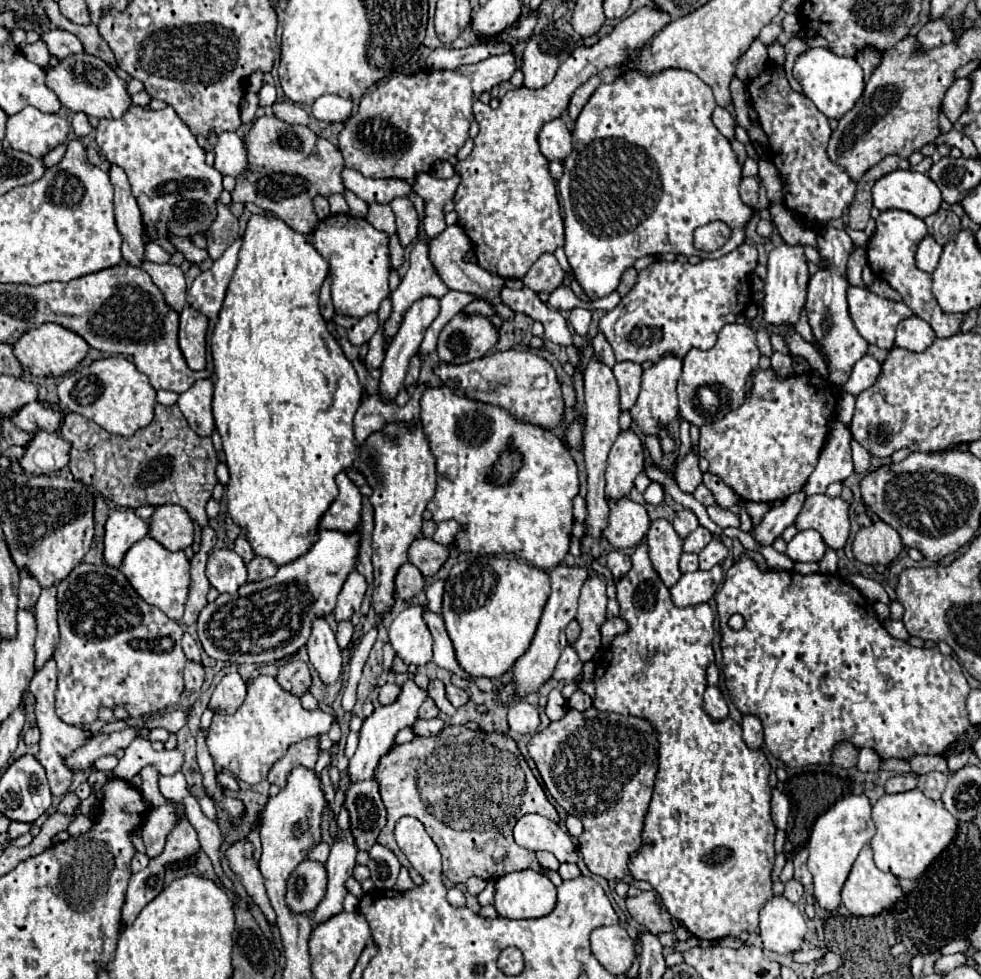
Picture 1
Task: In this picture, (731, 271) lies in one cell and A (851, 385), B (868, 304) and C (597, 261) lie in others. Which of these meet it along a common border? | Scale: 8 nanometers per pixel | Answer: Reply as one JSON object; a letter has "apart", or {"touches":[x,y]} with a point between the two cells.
{"A":"apart","B":"apart","C":{"touches":[724,254]}}

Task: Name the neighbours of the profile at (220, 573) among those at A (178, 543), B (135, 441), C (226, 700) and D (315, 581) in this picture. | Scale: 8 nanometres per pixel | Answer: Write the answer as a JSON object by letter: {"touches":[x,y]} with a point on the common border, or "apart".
{"A":"apart","B":{"touches":[205,567]},"C":"apart","D":{"touches":[235,591]}}

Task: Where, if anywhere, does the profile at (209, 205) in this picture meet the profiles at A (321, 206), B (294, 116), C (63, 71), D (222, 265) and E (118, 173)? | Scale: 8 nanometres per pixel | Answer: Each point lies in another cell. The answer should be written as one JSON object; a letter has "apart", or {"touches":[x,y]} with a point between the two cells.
{"A":"apart","B":"apart","C":{"touches":[116,118]},"D":"apart","E":{"touches":[133,196]}}

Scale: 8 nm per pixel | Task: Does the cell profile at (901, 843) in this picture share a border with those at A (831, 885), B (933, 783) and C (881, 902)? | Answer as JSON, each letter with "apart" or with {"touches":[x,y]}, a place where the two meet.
{"A":{"touches":[873,822]},"B":{"touches":[927,796]},"C":{"touches":[877,866]}}

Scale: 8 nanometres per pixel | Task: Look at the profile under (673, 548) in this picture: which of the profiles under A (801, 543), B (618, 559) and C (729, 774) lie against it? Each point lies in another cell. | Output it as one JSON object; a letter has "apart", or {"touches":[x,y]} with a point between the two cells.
{"A":"apart","B":"apart","C":{"touches":[653,567]}}

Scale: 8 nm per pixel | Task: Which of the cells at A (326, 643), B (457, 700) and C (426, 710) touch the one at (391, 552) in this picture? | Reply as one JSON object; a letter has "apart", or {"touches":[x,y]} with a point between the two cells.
{"A":"apart","B":"apart","C":"apart"}

